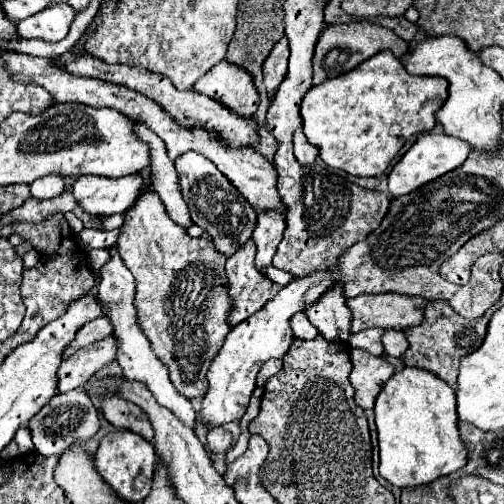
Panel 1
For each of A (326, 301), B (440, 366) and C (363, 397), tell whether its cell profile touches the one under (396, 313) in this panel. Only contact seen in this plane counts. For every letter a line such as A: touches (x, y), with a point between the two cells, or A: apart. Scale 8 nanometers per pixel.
A: touches (351, 315)
B: touches (421, 321)
C: apart

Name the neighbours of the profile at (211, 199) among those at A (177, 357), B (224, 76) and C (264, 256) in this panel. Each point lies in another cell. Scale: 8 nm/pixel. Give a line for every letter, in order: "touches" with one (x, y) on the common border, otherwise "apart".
A: touches (214, 244)
B: apart
C: touches (254, 226)

